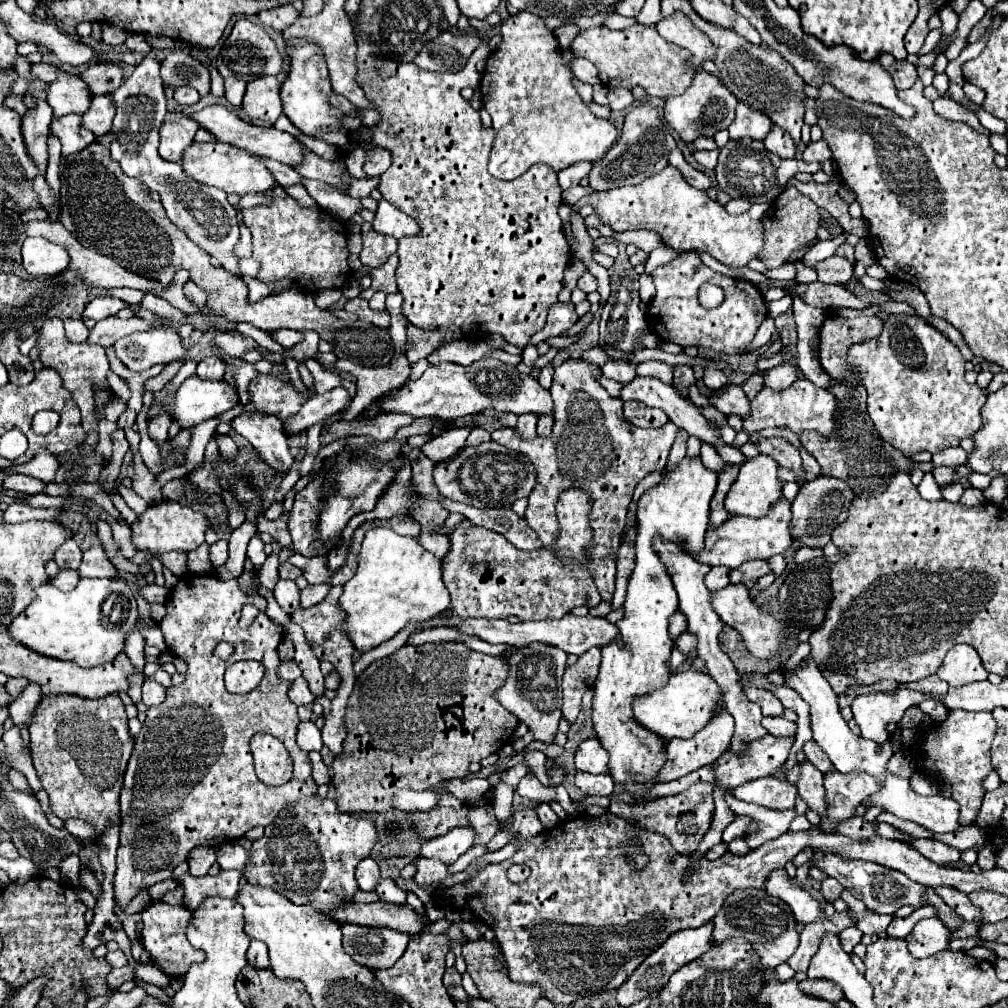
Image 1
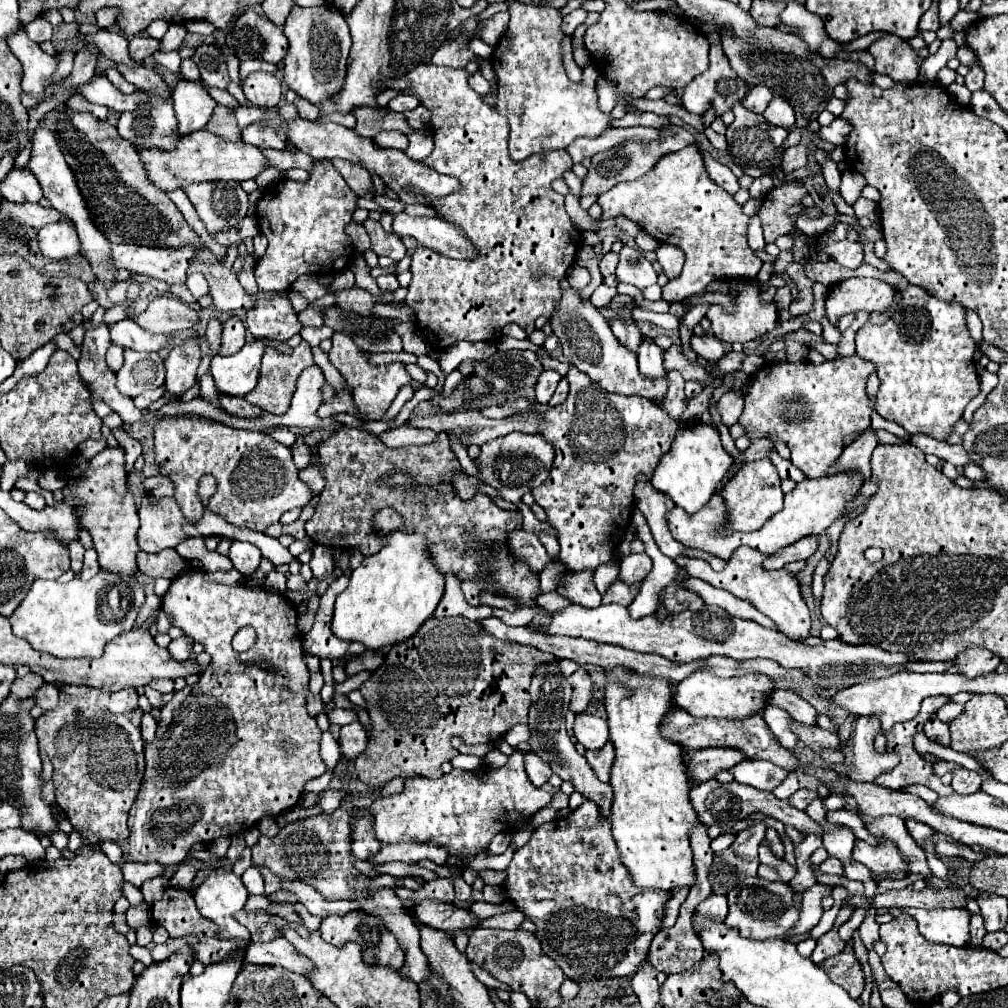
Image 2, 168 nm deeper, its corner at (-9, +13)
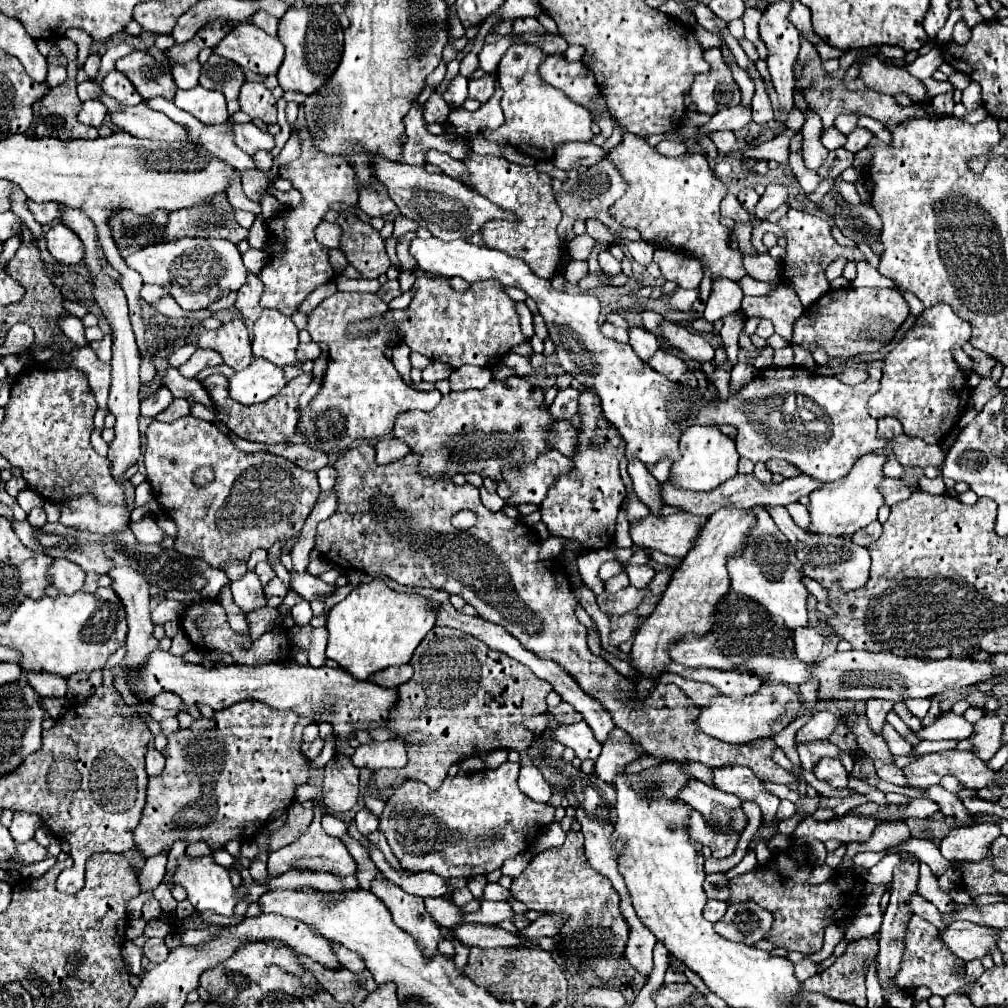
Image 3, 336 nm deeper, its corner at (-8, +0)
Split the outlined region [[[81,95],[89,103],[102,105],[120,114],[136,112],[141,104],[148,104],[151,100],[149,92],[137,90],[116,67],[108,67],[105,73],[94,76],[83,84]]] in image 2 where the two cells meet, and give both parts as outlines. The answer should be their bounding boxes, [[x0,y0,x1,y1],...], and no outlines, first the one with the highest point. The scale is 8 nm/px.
[[104,67,137,94],[81,73,151,114]]

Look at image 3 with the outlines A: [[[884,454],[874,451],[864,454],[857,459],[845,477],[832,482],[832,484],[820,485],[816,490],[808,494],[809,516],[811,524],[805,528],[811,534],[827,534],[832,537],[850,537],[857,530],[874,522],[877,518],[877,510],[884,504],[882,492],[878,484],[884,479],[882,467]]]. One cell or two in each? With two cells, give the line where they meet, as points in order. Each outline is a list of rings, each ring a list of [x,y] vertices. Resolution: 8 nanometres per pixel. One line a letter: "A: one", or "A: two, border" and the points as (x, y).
A: one

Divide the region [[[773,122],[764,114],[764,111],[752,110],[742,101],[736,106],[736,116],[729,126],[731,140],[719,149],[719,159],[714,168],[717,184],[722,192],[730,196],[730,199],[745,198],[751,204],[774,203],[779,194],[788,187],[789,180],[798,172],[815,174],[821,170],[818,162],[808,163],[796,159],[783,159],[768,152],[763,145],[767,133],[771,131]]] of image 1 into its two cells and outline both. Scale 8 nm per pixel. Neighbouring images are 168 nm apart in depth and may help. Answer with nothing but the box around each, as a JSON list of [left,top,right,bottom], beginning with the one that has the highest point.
[[728,101,774,142],[714,138,821,204]]

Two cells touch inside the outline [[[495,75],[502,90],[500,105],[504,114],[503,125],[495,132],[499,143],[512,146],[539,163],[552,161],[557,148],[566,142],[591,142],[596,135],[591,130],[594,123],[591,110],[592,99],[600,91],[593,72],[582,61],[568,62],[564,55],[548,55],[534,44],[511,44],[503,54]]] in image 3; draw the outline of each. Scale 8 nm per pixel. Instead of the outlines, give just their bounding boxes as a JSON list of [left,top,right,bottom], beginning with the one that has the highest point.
[[495,44,596,163],[539,55,600,110]]

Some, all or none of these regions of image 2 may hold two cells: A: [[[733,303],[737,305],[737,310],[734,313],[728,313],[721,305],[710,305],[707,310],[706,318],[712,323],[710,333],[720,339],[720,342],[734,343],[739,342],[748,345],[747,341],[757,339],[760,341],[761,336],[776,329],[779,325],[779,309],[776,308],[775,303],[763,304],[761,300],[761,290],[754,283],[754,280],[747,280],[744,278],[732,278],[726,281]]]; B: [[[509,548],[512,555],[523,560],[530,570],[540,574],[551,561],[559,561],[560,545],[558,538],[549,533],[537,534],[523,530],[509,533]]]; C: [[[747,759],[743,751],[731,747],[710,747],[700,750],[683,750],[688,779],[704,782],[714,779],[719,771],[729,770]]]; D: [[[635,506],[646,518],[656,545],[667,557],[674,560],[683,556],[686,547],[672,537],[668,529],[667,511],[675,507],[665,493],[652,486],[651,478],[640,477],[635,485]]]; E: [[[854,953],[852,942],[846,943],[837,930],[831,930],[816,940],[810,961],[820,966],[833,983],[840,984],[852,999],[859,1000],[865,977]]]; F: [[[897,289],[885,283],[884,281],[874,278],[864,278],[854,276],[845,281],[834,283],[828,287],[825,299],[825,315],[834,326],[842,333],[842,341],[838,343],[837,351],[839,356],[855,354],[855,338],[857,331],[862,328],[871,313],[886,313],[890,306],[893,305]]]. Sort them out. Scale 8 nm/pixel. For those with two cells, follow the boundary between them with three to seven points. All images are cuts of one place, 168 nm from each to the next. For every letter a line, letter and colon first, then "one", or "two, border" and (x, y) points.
A: one
B: two, border (537, 533), (537, 537), (551, 560)
C: one
D: one
E: two, border (847, 943), (840, 952), (825, 958), (817, 964)
F: two, border (869, 314), (864, 310), (852, 311), (844, 314), (836, 322), (837, 325)

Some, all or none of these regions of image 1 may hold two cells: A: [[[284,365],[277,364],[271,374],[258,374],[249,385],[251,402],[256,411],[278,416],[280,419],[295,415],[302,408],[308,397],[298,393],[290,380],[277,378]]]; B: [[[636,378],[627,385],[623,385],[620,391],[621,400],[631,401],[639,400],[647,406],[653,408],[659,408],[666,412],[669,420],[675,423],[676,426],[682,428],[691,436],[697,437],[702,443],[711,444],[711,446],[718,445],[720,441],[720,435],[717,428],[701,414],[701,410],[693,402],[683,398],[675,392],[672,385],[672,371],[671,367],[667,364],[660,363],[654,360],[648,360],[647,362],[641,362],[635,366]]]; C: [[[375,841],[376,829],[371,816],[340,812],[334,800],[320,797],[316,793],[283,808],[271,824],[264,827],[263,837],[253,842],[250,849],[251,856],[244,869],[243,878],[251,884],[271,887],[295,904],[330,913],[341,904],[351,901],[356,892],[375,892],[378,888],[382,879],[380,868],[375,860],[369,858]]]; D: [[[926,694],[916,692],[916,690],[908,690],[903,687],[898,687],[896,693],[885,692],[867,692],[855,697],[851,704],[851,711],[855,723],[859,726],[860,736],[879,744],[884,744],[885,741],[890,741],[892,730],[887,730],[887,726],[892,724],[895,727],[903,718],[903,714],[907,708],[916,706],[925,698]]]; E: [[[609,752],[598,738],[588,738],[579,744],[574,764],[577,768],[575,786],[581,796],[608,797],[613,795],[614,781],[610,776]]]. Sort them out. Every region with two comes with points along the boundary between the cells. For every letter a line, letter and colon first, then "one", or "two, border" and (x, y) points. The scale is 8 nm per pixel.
A: one
B: two, border (636, 375), (657, 377), (669, 384)
C: two, border (368, 858), (364, 858), (355, 869), (355, 880), (359, 890)
D: one
E: two, border (578, 771), (582, 770), (594, 774), (609, 775)

